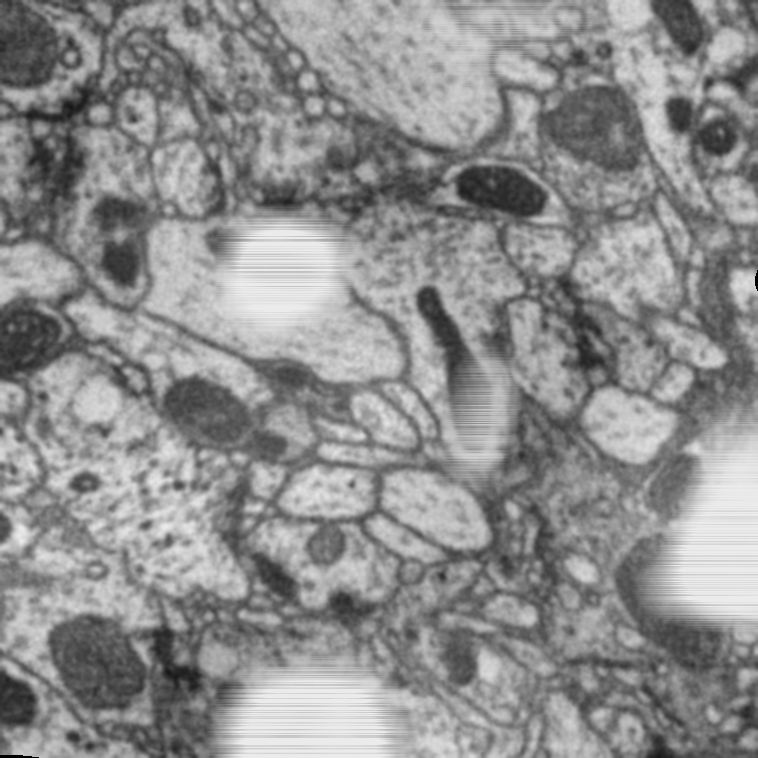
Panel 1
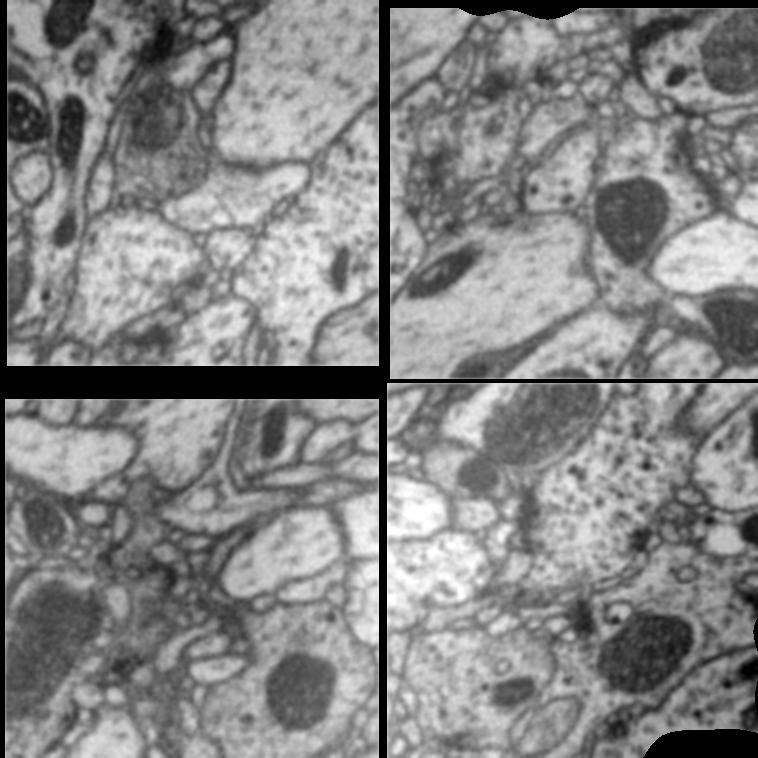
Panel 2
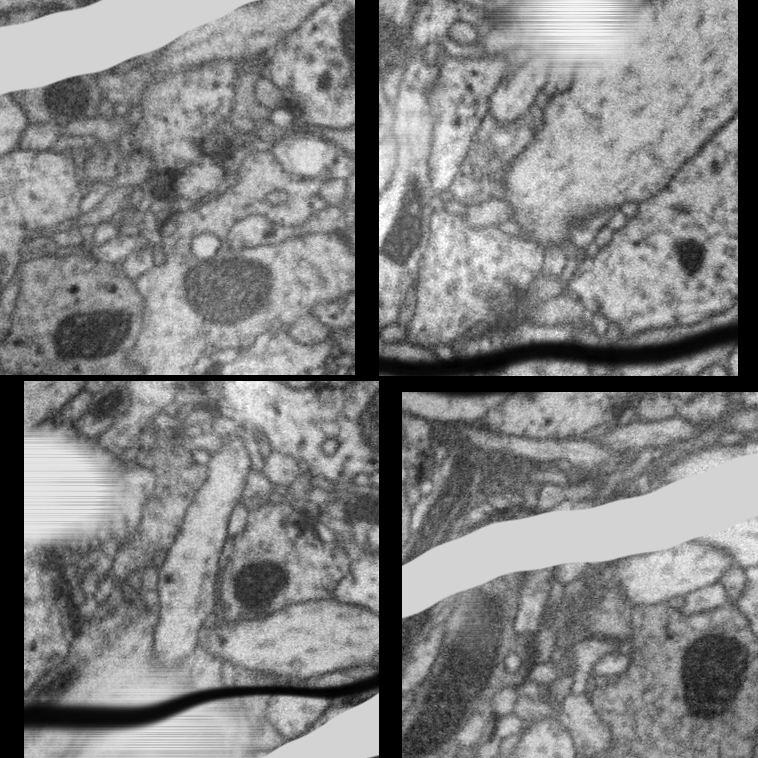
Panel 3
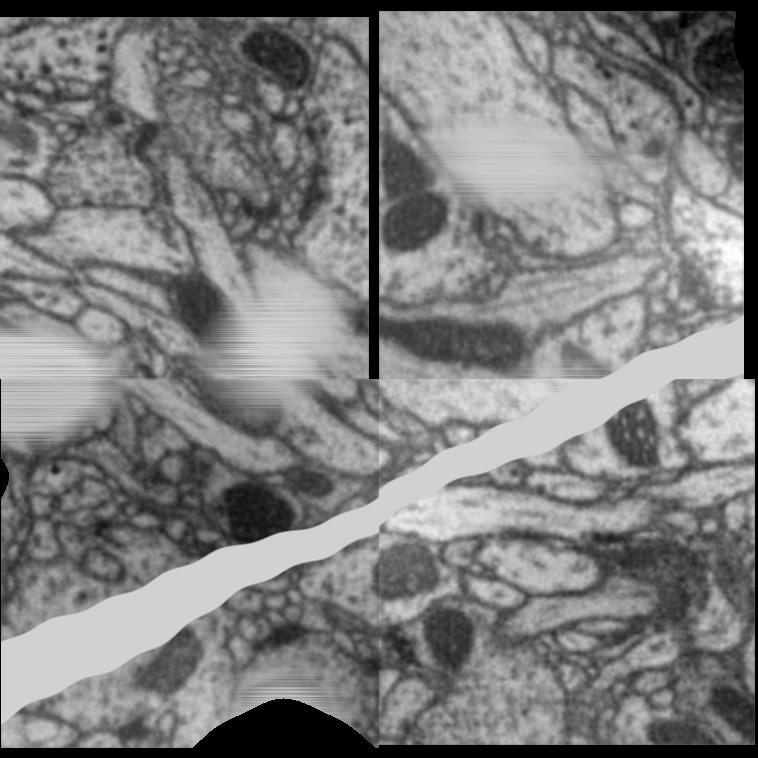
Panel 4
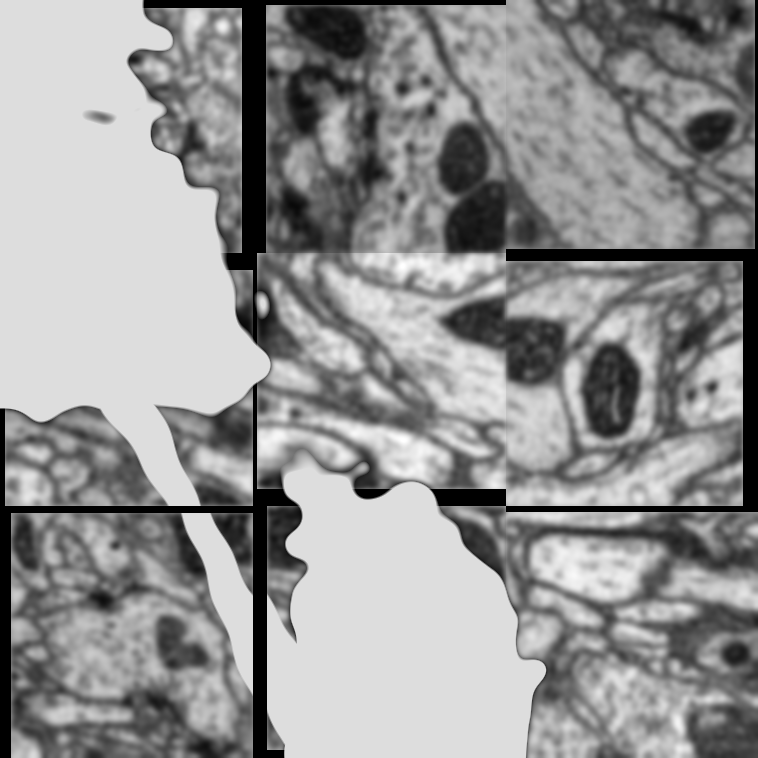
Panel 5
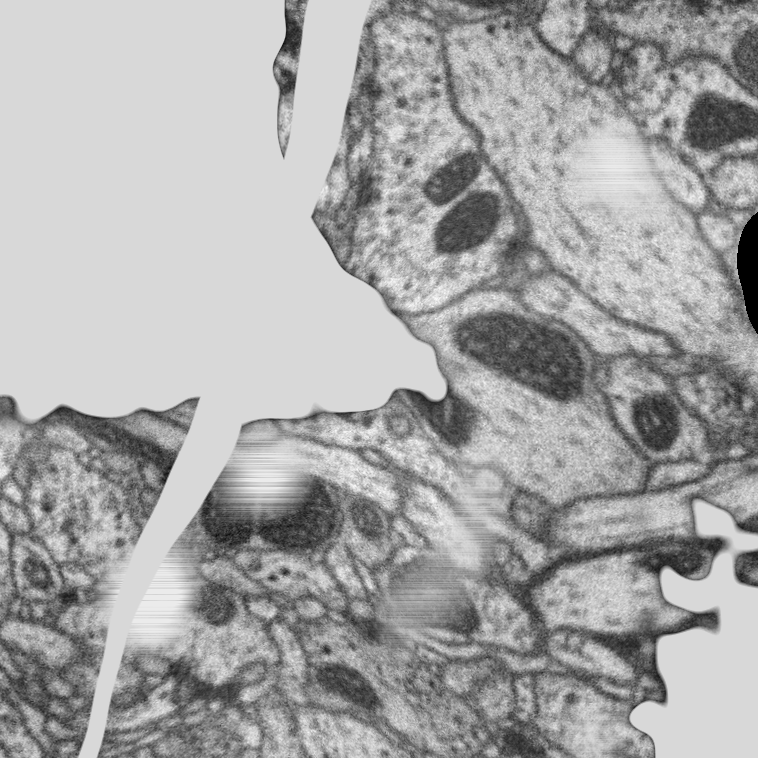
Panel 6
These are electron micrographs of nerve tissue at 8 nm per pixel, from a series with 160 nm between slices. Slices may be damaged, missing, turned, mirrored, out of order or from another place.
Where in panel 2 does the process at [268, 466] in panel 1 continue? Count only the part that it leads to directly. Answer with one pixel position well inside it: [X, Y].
[471, 514]

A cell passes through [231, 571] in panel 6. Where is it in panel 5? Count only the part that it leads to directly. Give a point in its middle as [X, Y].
[157, 575]

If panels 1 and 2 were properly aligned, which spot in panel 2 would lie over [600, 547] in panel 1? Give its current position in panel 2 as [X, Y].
[129, 577]

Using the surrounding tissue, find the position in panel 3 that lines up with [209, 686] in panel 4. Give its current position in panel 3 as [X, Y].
[157, 304]

